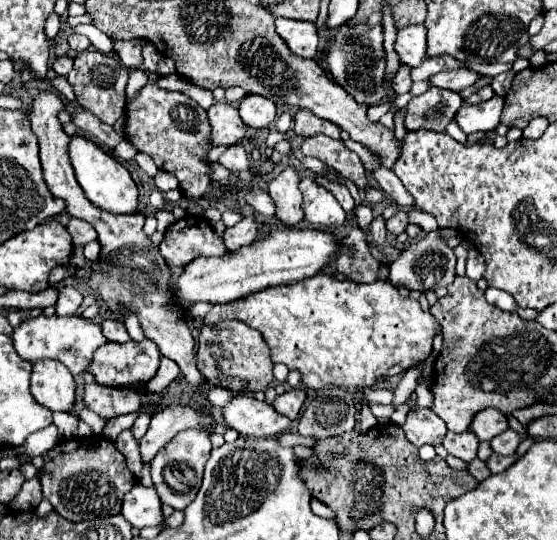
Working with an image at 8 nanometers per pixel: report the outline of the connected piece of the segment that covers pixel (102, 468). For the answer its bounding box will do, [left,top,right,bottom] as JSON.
[38,436,134,522]

